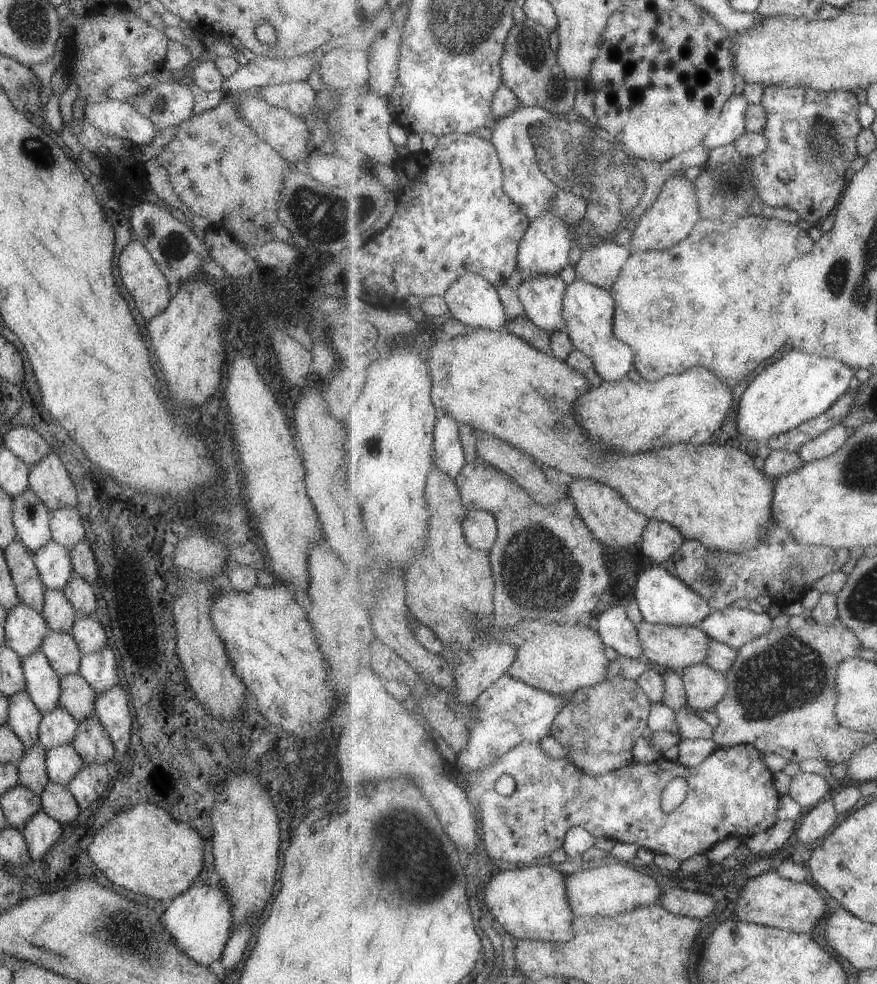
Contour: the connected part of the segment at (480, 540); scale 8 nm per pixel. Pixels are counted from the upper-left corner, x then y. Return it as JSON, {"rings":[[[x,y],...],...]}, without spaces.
{"rings":[[[479,509],[469,511],[463,521],[467,542],[475,549],[489,552],[498,537],[498,519],[493,513]]]}

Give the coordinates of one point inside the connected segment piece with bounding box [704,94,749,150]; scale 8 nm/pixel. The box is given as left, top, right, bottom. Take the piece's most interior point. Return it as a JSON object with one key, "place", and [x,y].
{"place":[731,125]}

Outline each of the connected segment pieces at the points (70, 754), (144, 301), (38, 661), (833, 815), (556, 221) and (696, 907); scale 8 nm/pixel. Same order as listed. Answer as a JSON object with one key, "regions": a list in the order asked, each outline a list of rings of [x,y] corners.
{"regions":[[[[71,745],[46,750],[44,763],[48,780],[64,787],[84,767],[84,762]]],[[[131,238],[117,262],[121,282],[131,294],[139,314],[149,320],[163,312],[170,301],[172,289],[147,249],[137,239]]],[[[41,650],[21,659],[21,662],[26,684],[25,691],[31,702],[41,714],[50,713],[58,706],[60,678]]],[[[825,798],[815,805],[799,823],[797,838],[803,844],[813,844],[821,840],[831,828],[836,828],[839,812],[833,798]]],[[[545,213],[530,223],[525,238],[520,244],[518,268],[522,280],[539,275],[558,275],[569,264],[569,254],[574,248],[573,229],[561,217]]],[[[673,888],[670,892],[664,892],[657,902],[672,913],[683,916],[695,916],[705,918],[715,912],[715,898],[703,892],[689,891],[681,888]]]]}

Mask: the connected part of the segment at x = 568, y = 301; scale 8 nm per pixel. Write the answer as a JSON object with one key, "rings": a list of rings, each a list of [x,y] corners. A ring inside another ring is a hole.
{"rings":[[[577,278],[566,288],[563,309],[567,321],[566,331],[574,342],[575,348],[587,353],[587,356],[593,359],[597,372],[605,381],[612,383],[627,378],[627,372],[635,369],[634,348],[615,336],[615,311],[614,296],[607,289]]]}

